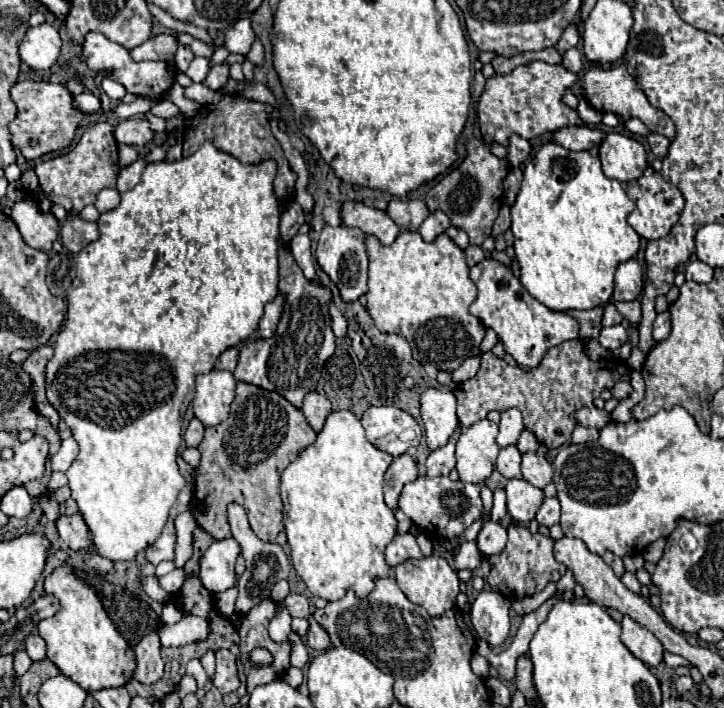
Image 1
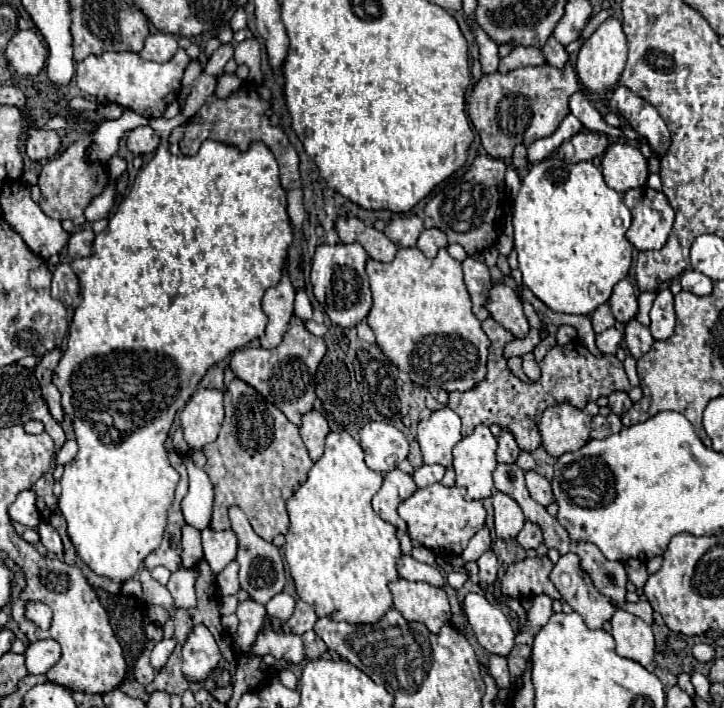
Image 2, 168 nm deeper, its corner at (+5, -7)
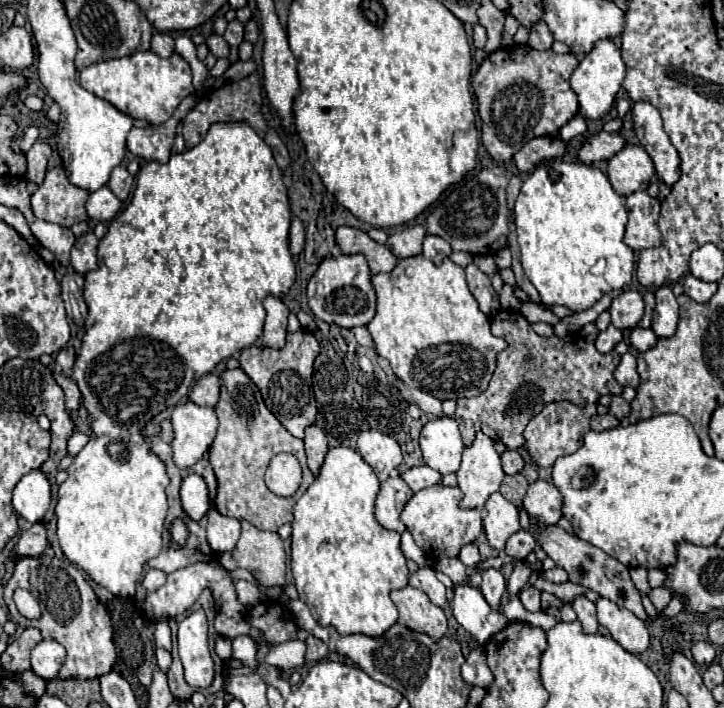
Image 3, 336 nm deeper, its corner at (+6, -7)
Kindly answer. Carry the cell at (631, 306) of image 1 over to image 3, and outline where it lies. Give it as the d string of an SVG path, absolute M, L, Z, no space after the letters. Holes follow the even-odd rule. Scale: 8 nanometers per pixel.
M642 327L632 329L630 343L632 343L634 349L638 349L638 351L644 353L644 351L652 349L656 345L656 341L658 341L658 337L656 337L656 333L652 329L642 329Z

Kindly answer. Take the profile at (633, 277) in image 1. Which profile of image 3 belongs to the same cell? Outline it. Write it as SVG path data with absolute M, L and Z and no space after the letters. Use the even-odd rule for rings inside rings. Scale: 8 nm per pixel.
M624 291L612 301L612 325L618 329L634 329L644 315L644 301L638 291Z

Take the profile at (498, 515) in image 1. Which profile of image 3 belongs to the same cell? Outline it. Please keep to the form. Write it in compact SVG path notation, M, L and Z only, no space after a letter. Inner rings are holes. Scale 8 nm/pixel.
M466 545L462 551L460 551L460 557L458 557L468 569L474 569L478 563L480 563L480 553L478 553L478 547L476 545Z

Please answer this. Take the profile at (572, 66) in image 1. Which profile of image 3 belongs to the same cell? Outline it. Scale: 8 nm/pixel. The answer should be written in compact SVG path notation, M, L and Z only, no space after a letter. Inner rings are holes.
M536 21L532 27L530 27L530 41L528 45L532 49L548 49L552 45L552 33L548 29L548 25L544 21Z

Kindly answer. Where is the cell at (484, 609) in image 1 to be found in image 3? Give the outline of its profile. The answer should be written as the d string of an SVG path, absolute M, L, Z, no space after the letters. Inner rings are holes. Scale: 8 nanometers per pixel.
M466 583L454 587L454 599L452 599L452 609L456 621L480 643L486 645L498 629L504 629L508 625L508 619L486 605L486 599L482 597L480 589L470 587Z

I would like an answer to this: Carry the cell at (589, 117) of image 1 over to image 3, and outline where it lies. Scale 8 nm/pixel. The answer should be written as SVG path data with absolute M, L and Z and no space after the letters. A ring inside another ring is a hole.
M574 115L574 117L558 131L558 135L560 135L562 139L570 141L570 139L582 135L584 131L586 131L586 121L584 121L584 117L582 117L582 115Z

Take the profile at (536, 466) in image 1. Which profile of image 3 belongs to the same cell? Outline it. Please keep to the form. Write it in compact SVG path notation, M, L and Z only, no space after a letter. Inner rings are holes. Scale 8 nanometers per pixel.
M542 479L528 487L528 493L522 501L522 507L530 517L530 525L540 529L556 525L560 521L562 505L564 503L560 491L552 483L546 483Z

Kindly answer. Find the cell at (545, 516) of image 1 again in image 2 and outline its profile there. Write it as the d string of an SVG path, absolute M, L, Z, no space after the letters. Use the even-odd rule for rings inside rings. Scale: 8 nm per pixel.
M527 521L525 527L517 535L517 541L523 545L523 549L537 549L539 543L543 541L543 531L537 523Z

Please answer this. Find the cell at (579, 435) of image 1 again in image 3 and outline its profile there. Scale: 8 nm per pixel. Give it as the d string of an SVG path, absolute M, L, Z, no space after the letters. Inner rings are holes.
M594 415L592 417L592 429L594 431L606 431L606 429L612 429L618 425L618 419L614 415Z

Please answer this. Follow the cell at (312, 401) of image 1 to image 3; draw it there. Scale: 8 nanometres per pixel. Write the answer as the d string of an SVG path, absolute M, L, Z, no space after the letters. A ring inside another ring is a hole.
M312 425L310 429L306 429L306 437L304 437L304 443L306 443L306 457L308 457L308 467L312 471L312 475L316 477L320 467L322 467L322 461L328 453L328 443L326 443L326 435L320 427Z

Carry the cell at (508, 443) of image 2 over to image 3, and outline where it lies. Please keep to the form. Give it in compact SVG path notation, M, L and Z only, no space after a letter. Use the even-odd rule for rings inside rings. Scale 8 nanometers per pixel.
M508 449L508 451L502 455L502 465L504 465L504 473L506 473L506 475L516 475L516 473L522 471L524 459L518 455L518 451L510 451L510 449Z

